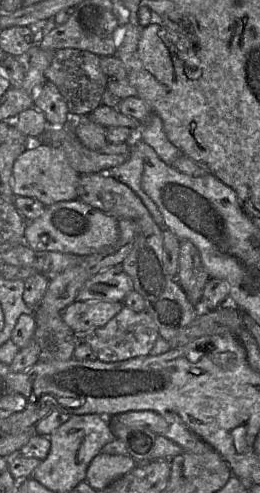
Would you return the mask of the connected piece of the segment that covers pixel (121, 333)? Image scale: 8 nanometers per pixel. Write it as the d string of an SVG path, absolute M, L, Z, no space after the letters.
M124 305L106 325L87 333L82 341L92 349L96 359L102 362L119 362L148 356L159 337L158 327L146 310L135 312Z

